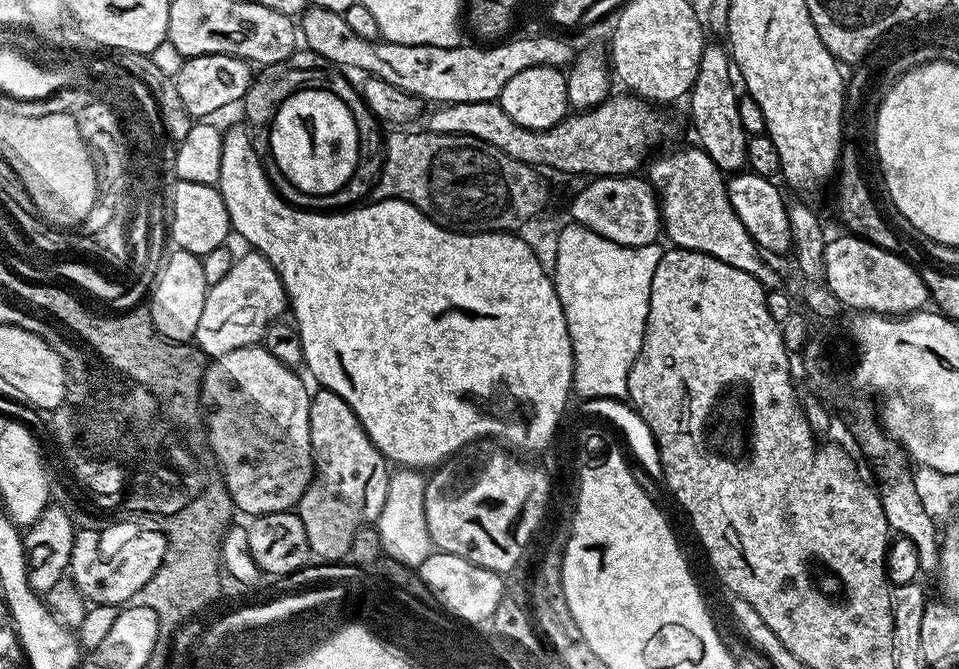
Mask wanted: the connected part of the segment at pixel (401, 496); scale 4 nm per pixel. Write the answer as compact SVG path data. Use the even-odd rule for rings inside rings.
M397 467L389 471L386 506L382 506L382 514L374 525L382 538L383 555L414 569L419 569L420 564L426 562L426 558L434 550L430 530L426 526L424 509L427 485L425 473L421 469Z

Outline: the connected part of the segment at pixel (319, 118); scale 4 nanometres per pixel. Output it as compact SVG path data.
M314 87L306 88L303 92L296 92L286 102L282 102L282 106L276 112L276 116L272 120L270 129L270 156L276 159L275 167L290 183L294 185L300 192L306 192L310 196L330 196L338 191L347 180L355 174L356 164L359 162L359 136L355 126L355 120L350 110L341 102L332 92L323 88Z

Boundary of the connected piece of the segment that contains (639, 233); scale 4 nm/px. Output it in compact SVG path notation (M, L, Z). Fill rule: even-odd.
M602 176L591 179L590 183L578 195L570 200L571 219L590 231L626 247L646 246L657 243L662 234L659 197L651 183L642 176Z

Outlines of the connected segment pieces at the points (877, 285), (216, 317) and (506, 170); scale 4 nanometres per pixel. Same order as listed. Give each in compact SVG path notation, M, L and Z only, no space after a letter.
M843 235L837 240L829 239L824 245L824 280L845 309L856 314L877 312L880 316L908 316L929 303L928 287L921 269L903 260L899 251L887 252L869 240Z
M248 250L245 253L245 256L237 255L233 259L226 276L209 287L206 294L206 303L202 305L202 318L198 318L198 330L194 337L196 347L203 350L205 357L215 358L222 354L230 354L230 350L238 350L251 344L259 345L266 330L275 320L281 319L289 307L284 283L274 266L270 266L270 262L261 252Z
M392 130L383 141L383 164L371 187L371 199L408 200L435 222L453 232L510 232L518 230L530 218L541 215L548 204L548 188L537 169L502 154L494 146L473 136L440 136L421 130Z

